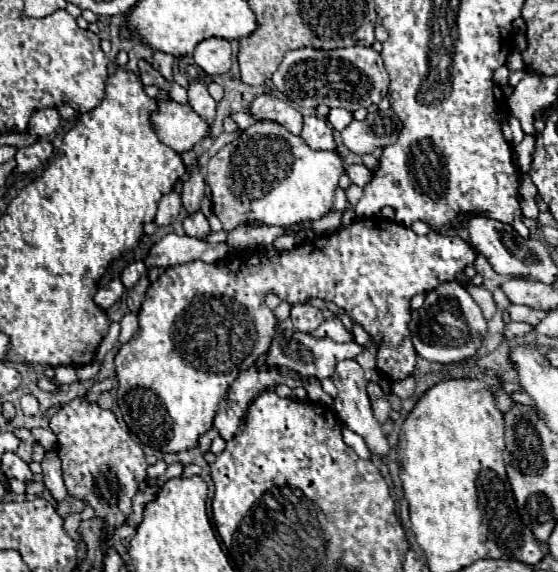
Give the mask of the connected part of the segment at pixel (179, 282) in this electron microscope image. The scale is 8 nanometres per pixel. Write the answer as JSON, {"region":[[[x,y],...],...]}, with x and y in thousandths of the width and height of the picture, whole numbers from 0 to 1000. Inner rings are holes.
{"region":[[[656,381],[656,385],[634,385],[631,395],[606,402],[584,416],[570,416],[552,427],[541,427],[520,441],[505,441],[498,451],[480,451],[480,448],[462,448],[462,458],[452,458],[452,444],[430,444],[409,458],[391,458],[391,462],[369,462],[358,455],[337,458],[337,462],[323,462],[301,469],[280,493],[269,497],[265,503],[265,528],[254,531],[251,545],[247,545],[247,559],[251,559],[251,577],[237,587],[233,598],[219,601],[211,619],[208,619],[208,661],[211,661],[211,710],[219,717],[219,731],[229,741],[229,748],[247,762],[251,773],[262,773],[258,780],[280,783],[287,790],[326,790],[326,787],[344,787],[355,780],[355,766],[362,759],[369,759],[380,748],[380,734],[391,720],[391,706],[398,703],[398,696],[405,692],[405,682],[412,678],[412,671],[427,661],[430,650],[437,650],[441,643],[455,640],[459,626],[466,619],[477,619],[477,612],[484,608],[484,594],[495,580],[495,552],[491,545],[480,542],[480,535],[473,531],[473,517],[480,510],[491,510],[495,517],[502,517],[502,524],[513,524],[520,531],[530,528],[548,528],[556,517],[577,521],[577,524],[591,524],[599,528],[606,538],[616,538],[624,545],[624,552],[631,556],[631,563],[642,563],[652,570],[652,577],[677,598],[677,647],[685,647],[695,661],[710,664],[724,664],[728,657],[735,657],[742,650],[746,640],[746,612],[738,605],[738,587],[731,577],[731,563],[735,563],[735,524],[742,514],[763,510],[781,503],[781,497],[796,497],[796,490],[814,490],[835,465],[846,465],[853,455],[853,437],[832,423],[824,413],[817,409],[792,409],[781,402],[771,402],[760,413],[742,409],[735,399],[699,388],[699,385],[685,385],[685,381]]]}

